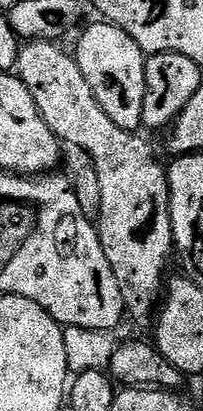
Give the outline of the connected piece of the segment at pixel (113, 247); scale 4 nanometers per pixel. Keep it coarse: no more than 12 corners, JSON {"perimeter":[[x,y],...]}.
{"perimeter":[[58,41],[17,77],[101,180],[99,239],[129,318],[150,327],[175,241],[169,180],[117,128]]}

